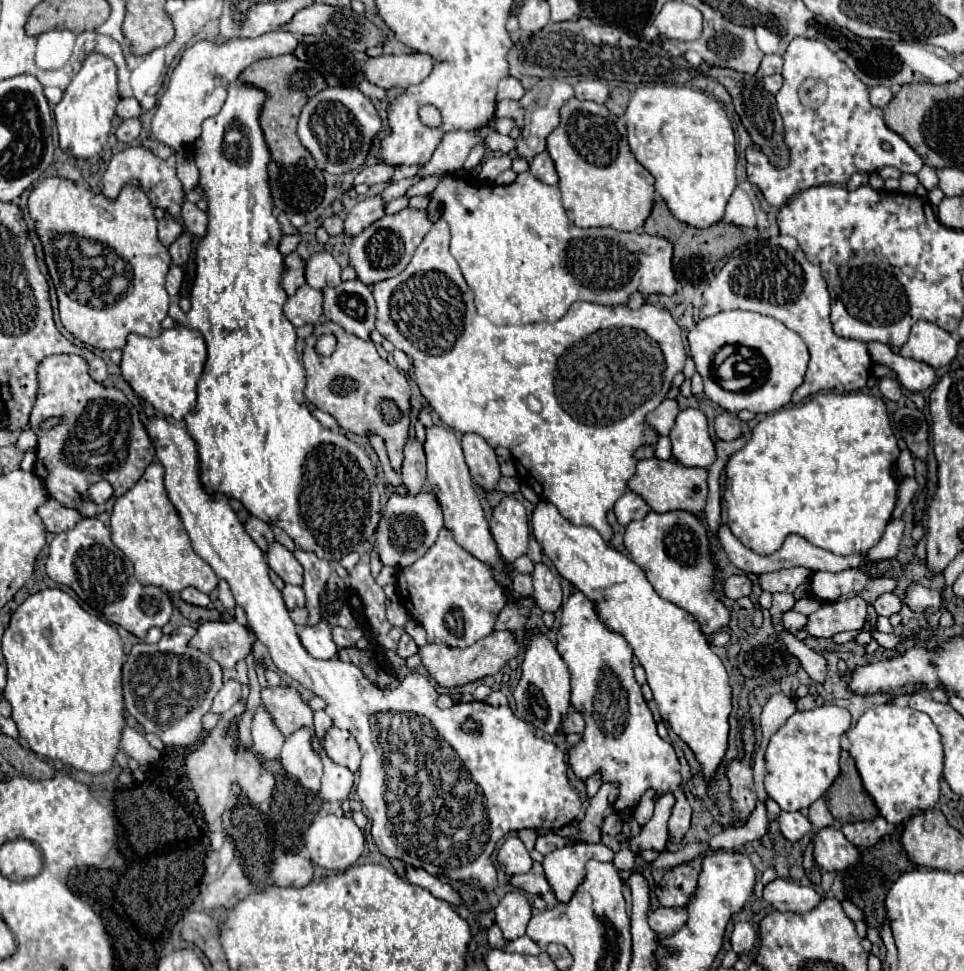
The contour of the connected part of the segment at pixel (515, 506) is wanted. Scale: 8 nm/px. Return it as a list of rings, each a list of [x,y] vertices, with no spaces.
[[[504,498],[494,508],[490,530],[504,562],[514,562],[518,556],[528,552],[528,516],[518,500]]]

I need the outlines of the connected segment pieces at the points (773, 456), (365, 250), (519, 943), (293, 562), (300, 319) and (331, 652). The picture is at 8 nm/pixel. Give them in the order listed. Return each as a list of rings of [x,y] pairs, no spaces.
[[[826,392],[826,394],[816,394],[810,402],[796,406],[796,408],[782,408],[774,414],[768,414],[764,420],[760,420],[750,434],[750,440],[736,452],[730,456],[728,464],[726,464],[726,490],[724,490],[724,500],[728,506],[728,526],[732,530],[732,534],[750,550],[754,550],[756,554],[772,554],[774,550],[778,550],[784,542],[784,538],[788,534],[798,534],[802,538],[806,538],[810,544],[830,550],[834,554],[846,556],[852,552],[866,552],[868,548],[876,546],[884,534],[886,524],[890,522],[894,504],[896,504],[896,492],[898,492],[898,482],[892,478],[890,474],[890,466],[892,462],[896,462],[900,450],[896,444],[896,436],[890,430],[890,422],[888,422],[888,414],[886,414],[886,406],[880,398],[874,398],[870,394],[862,394],[862,392],[850,392],[850,394],[834,394],[834,392]]]
[[[404,208],[402,212],[398,212],[394,216],[382,216],[378,222],[368,226],[362,234],[358,234],[354,238],[350,252],[348,252],[350,264],[356,270],[358,280],[364,284],[376,284],[380,280],[400,274],[412,260],[416,248],[420,246],[422,238],[430,230],[430,226],[432,224],[430,224],[426,212],[412,210],[412,208]]]
[[[528,936],[516,938],[516,940],[510,942],[504,950],[506,950],[506,952],[522,952],[522,954],[540,954],[540,952],[542,952],[542,950],[538,948],[538,944],[532,942]]]
[[[274,542],[274,546],[270,546],[270,554],[268,554],[268,566],[286,582],[286,584],[294,584],[294,586],[302,586],[302,566],[300,562],[294,558],[294,554],[290,550],[286,550],[282,544]]]
[[[300,286],[284,304],[284,316],[296,326],[316,324],[322,318],[322,292],[310,286]]]
[[[320,622],[318,626],[304,626],[298,632],[298,638],[304,646],[304,650],[318,660],[330,660],[336,656],[338,646],[334,646],[330,638],[330,626],[326,622]]]

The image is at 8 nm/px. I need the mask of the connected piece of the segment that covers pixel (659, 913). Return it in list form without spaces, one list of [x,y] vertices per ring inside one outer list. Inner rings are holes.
[[[656,908],[648,912],[648,924],[658,936],[672,934],[686,924],[686,908]]]

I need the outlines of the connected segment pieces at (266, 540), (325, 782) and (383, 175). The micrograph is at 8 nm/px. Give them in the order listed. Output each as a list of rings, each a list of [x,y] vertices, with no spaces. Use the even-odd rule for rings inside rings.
[[[248,518],[248,524],[246,524],[246,532],[250,534],[250,538],[258,544],[258,548],[266,554],[268,552],[268,546],[274,542],[274,534],[272,534],[272,528],[266,526],[264,522],[258,522],[258,518]]]
[[[322,758],[324,764],[324,776],[322,776],[322,786],[318,790],[318,796],[324,802],[344,802],[348,800],[348,794],[354,784],[354,774],[334,762],[330,758]]]
[[[374,164],[374,166],[366,166],[356,178],[354,184],[380,184],[386,182],[390,176],[394,174],[394,166],[386,166],[386,164]]]

